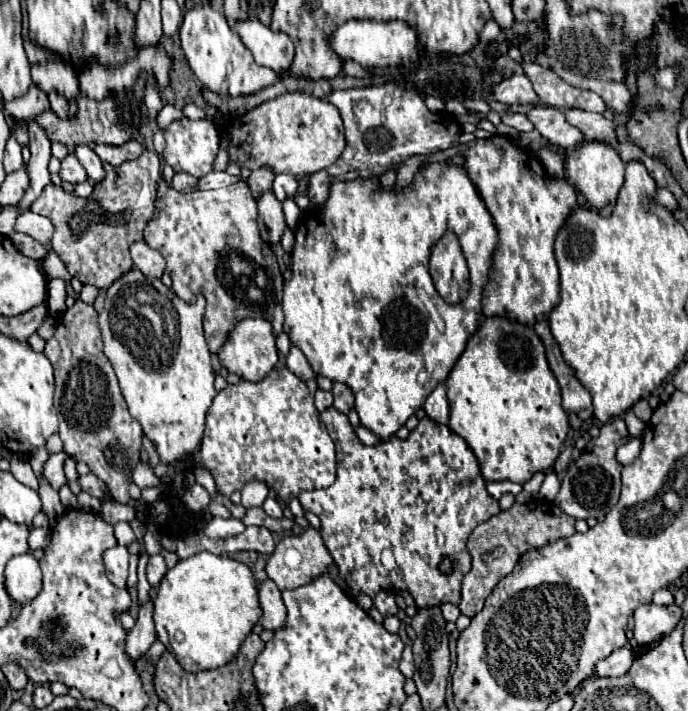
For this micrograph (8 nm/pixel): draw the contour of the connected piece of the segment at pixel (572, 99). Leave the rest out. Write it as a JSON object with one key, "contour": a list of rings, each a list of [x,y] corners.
{"contour":[[[522,62],[522,68],[524,68],[524,74],[530,78],[542,104],[562,108],[562,110],[584,108],[590,112],[604,112],[606,106],[598,94],[570,86],[554,70],[542,68],[536,62]]]}

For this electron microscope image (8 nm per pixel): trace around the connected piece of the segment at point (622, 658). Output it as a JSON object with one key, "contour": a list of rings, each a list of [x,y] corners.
{"contour":[[[620,648],[618,652],[610,654],[608,658],[600,660],[596,664],[596,676],[602,676],[602,678],[608,678],[608,676],[622,676],[630,670],[632,666],[632,660],[634,660],[634,654],[630,648]]]}

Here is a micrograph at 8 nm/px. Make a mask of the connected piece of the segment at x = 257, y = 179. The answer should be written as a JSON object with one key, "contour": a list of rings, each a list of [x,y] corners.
{"contour":[[[262,166],[258,170],[252,170],[252,174],[248,176],[248,184],[250,184],[250,190],[252,190],[254,198],[258,198],[262,192],[270,190],[272,188],[272,180],[274,180],[272,168]]]}

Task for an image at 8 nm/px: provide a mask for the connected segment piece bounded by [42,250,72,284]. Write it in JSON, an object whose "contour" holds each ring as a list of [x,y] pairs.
{"contour":[[[48,250],[48,258],[42,262],[42,268],[44,268],[46,277],[49,280],[52,278],[64,278],[67,284],[72,280],[72,276],[70,276],[70,274],[68,274],[68,270],[64,268],[62,260],[60,260],[52,250]]]}

